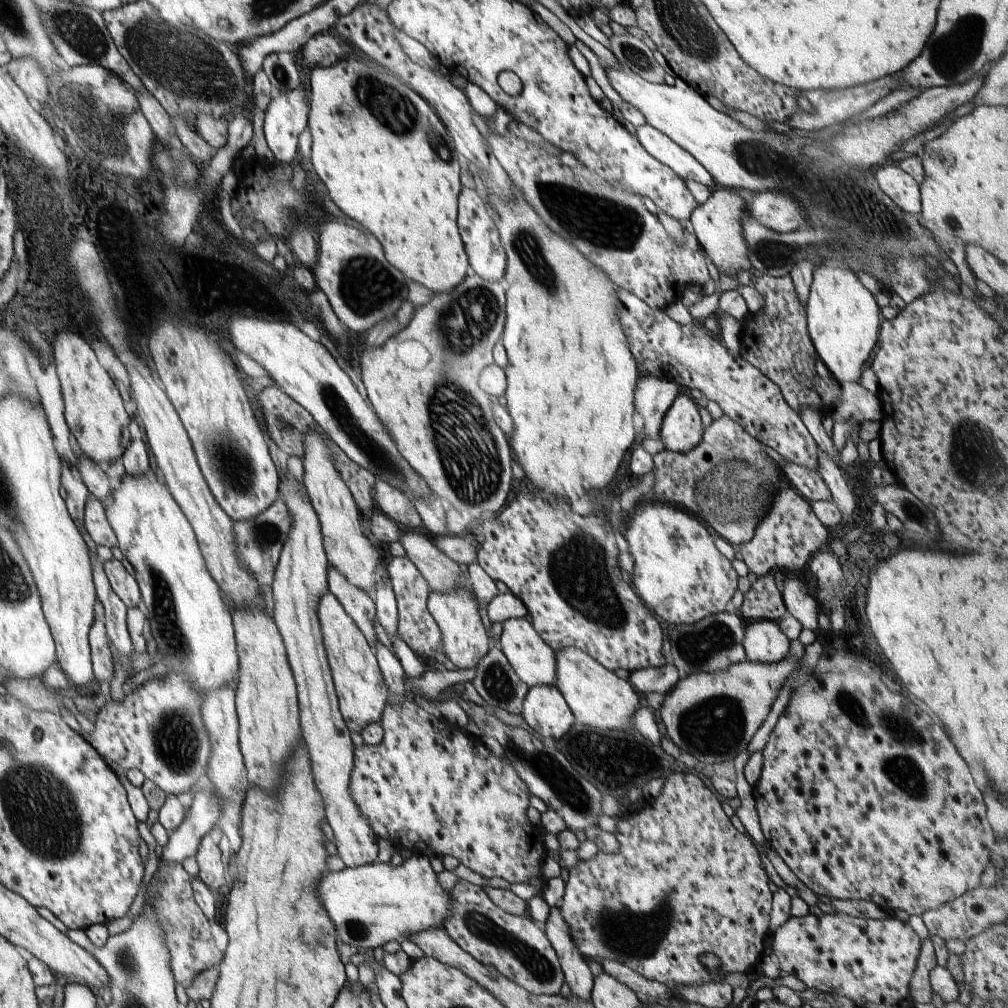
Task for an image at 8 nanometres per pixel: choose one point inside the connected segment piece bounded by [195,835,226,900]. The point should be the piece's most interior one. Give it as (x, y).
(211, 869)

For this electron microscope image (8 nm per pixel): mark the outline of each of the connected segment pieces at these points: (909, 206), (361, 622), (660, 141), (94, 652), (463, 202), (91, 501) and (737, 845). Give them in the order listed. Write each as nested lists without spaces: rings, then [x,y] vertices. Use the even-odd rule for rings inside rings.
[[[886,164],[874,172],[874,177],[882,189],[903,211],[915,214],[921,211],[921,190],[912,176],[899,164]]]
[[[330,568],[327,570],[329,591],[336,595],[344,610],[354,619],[367,643],[375,650],[376,632],[373,620],[376,618],[376,605],[374,598],[366,593],[364,589],[350,584],[338,570]]]
[[[648,123],[637,126],[640,144],[662,164],[669,166],[681,179],[695,180],[708,188],[717,183],[714,177],[687,150],[681,149],[663,132]]]
[[[96,619],[94,626],[90,630],[91,661],[95,678],[100,681],[108,681],[112,678],[113,662],[110,648],[108,647],[108,637],[105,629],[105,622]]]
[[[464,188],[459,196],[458,230],[463,240],[463,245],[469,260],[469,265],[475,273],[487,281],[502,283],[507,269],[507,254],[504,250],[500,235],[492,217],[487,211],[487,206],[476,190]]]
[[[92,493],[88,495],[85,502],[84,520],[88,534],[97,546],[108,546],[110,549],[118,546],[115,531],[112,530],[107,514],[104,514],[102,501]]]
[[[674,772],[665,780],[660,794],[652,804],[644,804],[639,811],[616,818],[616,822],[617,830],[614,836],[619,842],[619,851],[614,854],[599,851],[592,860],[578,862],[569,872],[564,896],[558,903],[564,920],[569,924],[577,950],[582,953],[582,956],[588,961],[601,961],[603,958],[618,959],[622,964],[641,974],[644,978],[658,981],[672,990],[680,985],[697,985],[717,978],[700,964],[700,957],[703,954],[714,953],[720,958],[723,976],[728,972],[746,973],[751,967],[756,967],[764,955],[764,939],[771,935],[769,924],[773,911],[773,893],[770,892],[768,876],[766,876],[760,861],[760,855],[763,851],[755,846],[746,832],[741,833],[736,830],[730,817],[724,813],[718,796],[708,788],[706,783],[696,774]]]

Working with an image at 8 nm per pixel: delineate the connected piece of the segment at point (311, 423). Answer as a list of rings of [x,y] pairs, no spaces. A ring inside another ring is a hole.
[[[280,387],[265,388],[256,397],[260,402],[267,430],[278,448],[289,456],[299,456],[302,459],[304,456],[303,438],[308,431],[315,430],[317,423],[315,418],[312,418],[308,410],[300,406],[293,398],[290,398]]]

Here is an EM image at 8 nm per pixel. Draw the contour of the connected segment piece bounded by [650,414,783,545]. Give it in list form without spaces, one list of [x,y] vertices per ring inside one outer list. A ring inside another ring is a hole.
[[[723,414],[705,428],[700,444],[690,452],[675,453],[664,449],[653,456],[655,483],[650,498],[684,509],[709,525],[715,536],[730,543],[740,545],[748,542],[753,537],[755,526],[763,519],[773,498],[779,493],[779,482],[783,478],[779,465],[762,450],[760,444],[744,427]]]

